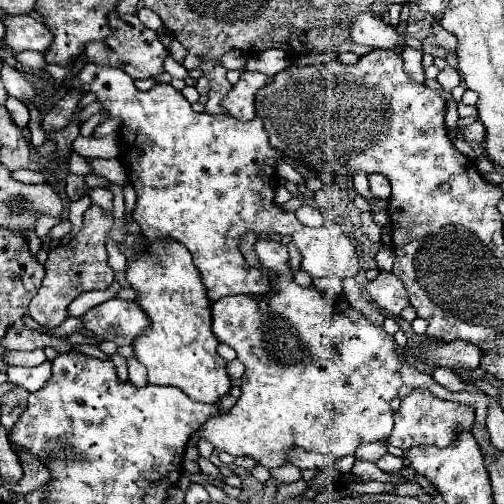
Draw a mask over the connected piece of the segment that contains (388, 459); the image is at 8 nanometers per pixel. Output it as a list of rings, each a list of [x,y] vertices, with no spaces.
[[[386,453],[384,457],[380,457],[380,461],[378,461],[376,465],[378,465],[382,471],[400,471],[400,469],[404,469],[404,459]]]

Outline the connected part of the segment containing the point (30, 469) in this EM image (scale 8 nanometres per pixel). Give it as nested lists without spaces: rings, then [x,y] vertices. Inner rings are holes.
[[[20,453],[22,455],[22,469],[24,469],[24,477],[22,477],[22,485],[18,485],[18,493],[30,493],[34,489],[46,487],[50,483],[50,473],[48,469],[32,459],[30,453]]]

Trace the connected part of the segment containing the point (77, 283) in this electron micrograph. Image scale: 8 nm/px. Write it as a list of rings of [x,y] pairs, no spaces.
[[[90,205],[84,213],[82,229],[76,237],[72,237],[66,245],[50,249],[46,267],[46,277],[34,299],[30,301],[30,317],[44,327],[58,327],[68,319],[68,305],[84,291],[106,289],[114,281],[114,271],[108,267],[106,259],[106,241],[112,229],[112,213],[104,213],[100,207]]]

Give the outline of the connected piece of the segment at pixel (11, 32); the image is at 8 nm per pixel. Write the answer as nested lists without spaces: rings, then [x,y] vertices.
[[[6,15],[6,45],[14,51],[40,51],[44,53],[52,43],[52,33],[30,15]]]

